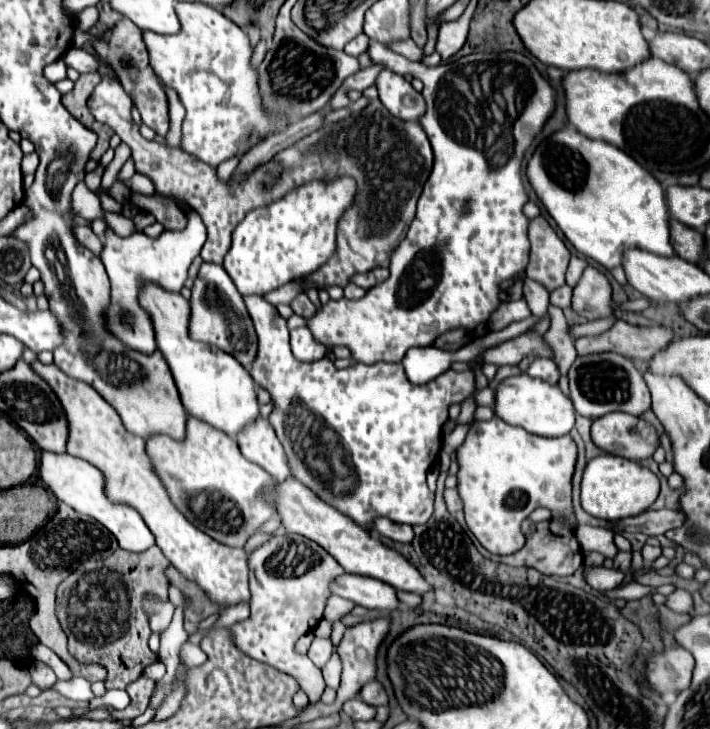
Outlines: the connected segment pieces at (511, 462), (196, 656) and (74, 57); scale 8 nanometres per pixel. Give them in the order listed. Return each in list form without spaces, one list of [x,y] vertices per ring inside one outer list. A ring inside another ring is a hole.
[[[492,418],[488,422],[472,422],[464,444],[456,450],[458,460],[458,494],[464,504],[464,518],[470,532],[478,538],[478,542],[492,554],[514,554],[524,546],[524,534],[520,532],[520,524],[536,510],[548,508],[554,518],[562,520],[562,524],[574,524],[578,528],[578,520],[572,508],[572,476],[578,458],[578,448],[574,440],[566,436],[544,438],[530,434],[522,428],[514,428],[500,418]]]
[[[186,642],[186,644],[182,646],[180,656],[182,656],[182,660],[186,662],[186,668],[198,666],[198,664],[204,664],[204,662],[206,662],[206,654],[202,652],[202,648],[200,648],[200,646],[194,646],[194,644],[190,644],[190,642]]]
[[[70,48],[62,60],[66,62],[66,66],[72,66],[76,68],[80,74],[82,72],[96,72],[100,68],[100,60],[94,56],[94,54],[88,54],[86,50],[82,48]]]

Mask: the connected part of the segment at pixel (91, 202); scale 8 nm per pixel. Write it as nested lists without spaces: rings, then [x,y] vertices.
[[[80,182],[80,184],[74,188],[74,192],[72,192],[72,210],[74,210],[78,216],[84,216],[86,220],[104,218],[98,196],[96,196],[94,192],[90,192],[84,182]]]

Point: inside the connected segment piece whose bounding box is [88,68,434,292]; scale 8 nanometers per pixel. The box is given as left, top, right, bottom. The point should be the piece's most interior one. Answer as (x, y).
(390, 161)

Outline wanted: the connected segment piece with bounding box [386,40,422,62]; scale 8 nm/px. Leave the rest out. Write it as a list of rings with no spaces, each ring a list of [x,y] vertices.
[[[404,40],[400,44],[386,44],[392,52],[398,52],[400,56],[406,56],[408,60],[420,60],[422,58],[422,48],[418,48],[412,40]]]

